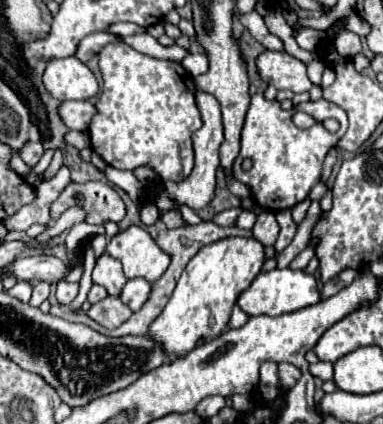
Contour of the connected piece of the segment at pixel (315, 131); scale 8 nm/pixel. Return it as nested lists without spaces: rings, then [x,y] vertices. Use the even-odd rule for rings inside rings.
[[[254,94],[248,114],[246,114],[244,128],[242,128],[242,150],[232,166],[234,178],[252,188],[254,202],[260,208],[270,210],[270,212],[292,208],[294,204],[308,198],[312,186],[316,182],[320,182],[324,156],[328,154],[328,150],[332,146],[336,146],[336,142],[344,136],[346,130],[348,130],[346,112],[340,106],[336,106],[334,102],[328,102],[324,98],[320,98],[316,102],[310,100],[310,102],[296,104],[292,110],[282,110],[278,100],[266,100],[264,94]],[[296,110],[308,112],[316,120],[316,124],[306,130],[296,128],[292,122],[292,114]],[[328,118],[334,118],[340,122],[340,130],[336,134],[330,134],[324,128],[324,120],[328,120]],[[244,158],[252,160],[250,170],[242,168]]]

